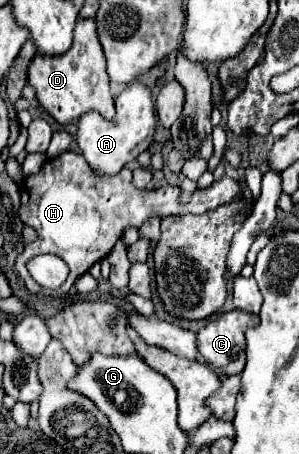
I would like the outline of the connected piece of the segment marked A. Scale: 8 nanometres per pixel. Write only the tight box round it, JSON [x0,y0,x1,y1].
[77,80,155,176]

